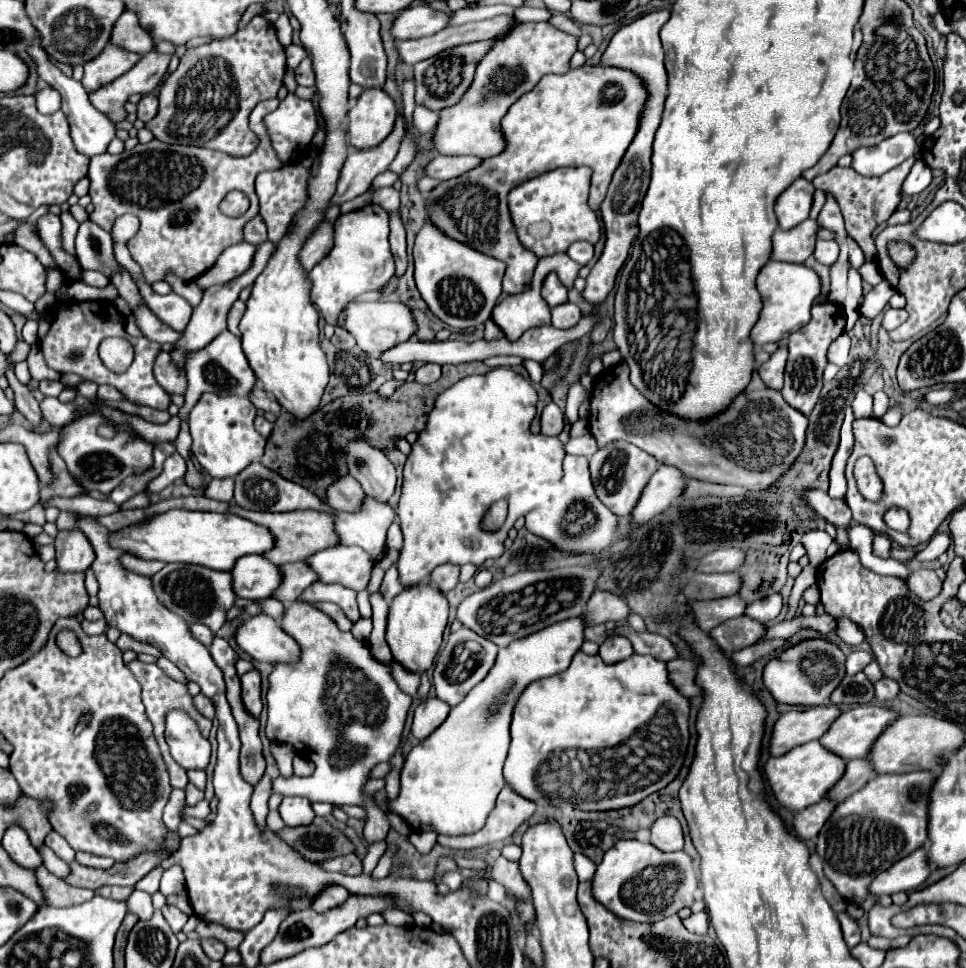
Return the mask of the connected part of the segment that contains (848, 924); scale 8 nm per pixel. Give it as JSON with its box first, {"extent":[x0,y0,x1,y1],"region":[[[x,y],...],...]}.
{"extent":[838,914,860,948],"region":[[[838,914],[838,920],[842,924],[842,932],[844,932],[844,942],[848,948],[854,948],[856,944],[860,944],[860,930],[858,930],[858,924],[846,914]]]}

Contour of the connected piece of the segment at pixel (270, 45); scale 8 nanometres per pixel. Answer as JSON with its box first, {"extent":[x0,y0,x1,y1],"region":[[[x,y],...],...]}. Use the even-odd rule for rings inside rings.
{"extent":[146,16,286,156],"region":[[[254,16],[234,36],[186,50],[178,68],[164,78],[158,96],[160,110],[156,118],[146,122],[146,128],[152,130],[154,138],[164,140],[168,144],[200,146],[200,148],[220,150],[230,156],[248,156],[256,148],[256,134],[248,128],[248,114],[258,102],[276,98],[276,92],[282,86],[284,70],[286,70],[286,56],[282,44],[276,38],[274,26],[264,16]]]}

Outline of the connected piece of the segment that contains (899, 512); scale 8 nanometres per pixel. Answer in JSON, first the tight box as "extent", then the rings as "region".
{"extent":[884,508,910,532],"region":[[[888,508],[884,514],[884,522],[888,528],[898,532],[906,532],[906,528],[910,528],[910,516],[902,508]]]}

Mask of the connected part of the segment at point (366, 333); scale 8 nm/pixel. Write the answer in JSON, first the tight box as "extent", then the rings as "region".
{"extent":[344,300,418,354],"region":[[[392,300],[348,304],[344,328],[356,338],[358,346],[366,354],[382,354],[388,348],[394,348],[394,346],[398,346],[398,344],[402,344],[418,334],[418,324],[412,316],[412,310],[406,304],[392,302]]]}

